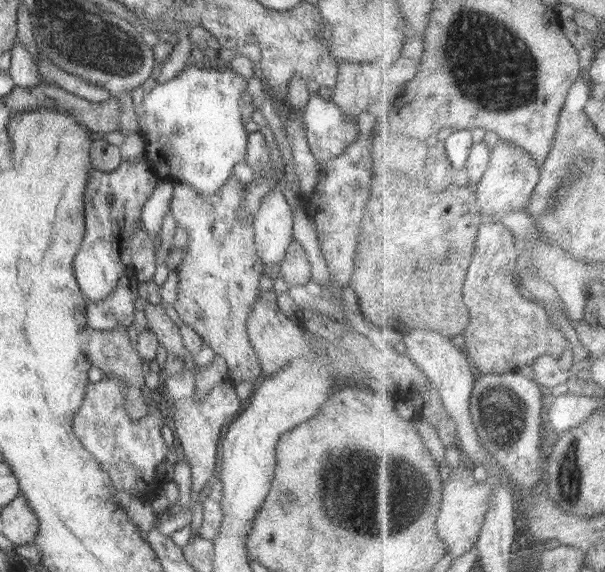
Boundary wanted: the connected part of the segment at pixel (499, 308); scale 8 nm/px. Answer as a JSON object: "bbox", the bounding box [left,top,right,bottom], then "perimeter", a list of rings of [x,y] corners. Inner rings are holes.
{"bbox":[464,223,572,375],"perimeter":[[[502,223],[482,225],[478,251],[470,269],[466,297],[472,312],[472,324],[464,336],[466,351],[480,371],[479,375],[518,371],[536,363],[538,357],[550,354],[561,356],[571,351],[572,343],[565,331],[560,331],[550,315],[536,299],[524,297],[516,285],[514,271],[520,259],[514,231]]]}

